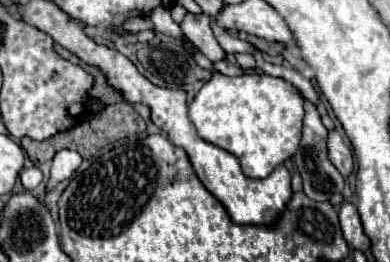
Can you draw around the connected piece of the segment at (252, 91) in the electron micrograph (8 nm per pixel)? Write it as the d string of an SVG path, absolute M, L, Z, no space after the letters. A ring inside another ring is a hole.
M214 74L196 94L190 104L190 120L194 122L200 138L206 142L214 142L220 148L232 152L242 166L242 172L248 178L266 178L280 162L288 160L300 144L302 138L302 118L304 118L304 98L300 90L284 78L268 76L268 74L240 74L240 76L224 76Z

